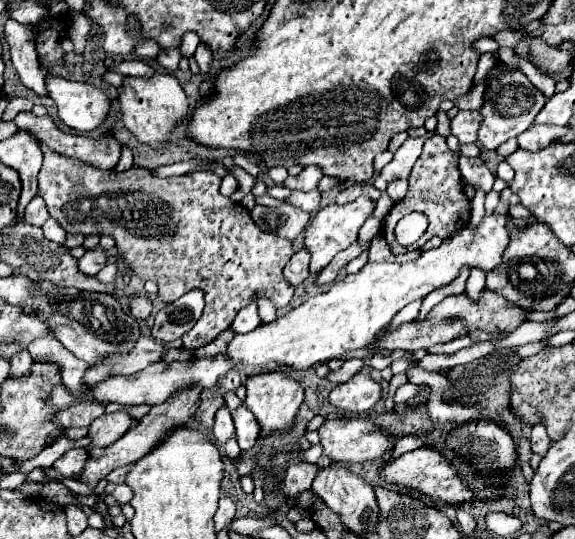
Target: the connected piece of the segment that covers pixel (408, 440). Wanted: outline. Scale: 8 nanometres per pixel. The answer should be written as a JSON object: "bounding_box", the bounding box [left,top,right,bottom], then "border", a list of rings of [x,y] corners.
{"bounding_box":[394,434,426,458],"border":[[[414,434],[404,436],[404,438],[400,438],[400,440],[396,442],[394,456],[398,458],[398,456],[402,456],[402,454],[406,454],[406,452],[410,452],[410,450],[416,450],[416,448],[420,448],[420,446],[426,446],[426,440],[422,440],[420,436],[414,436]]]}

